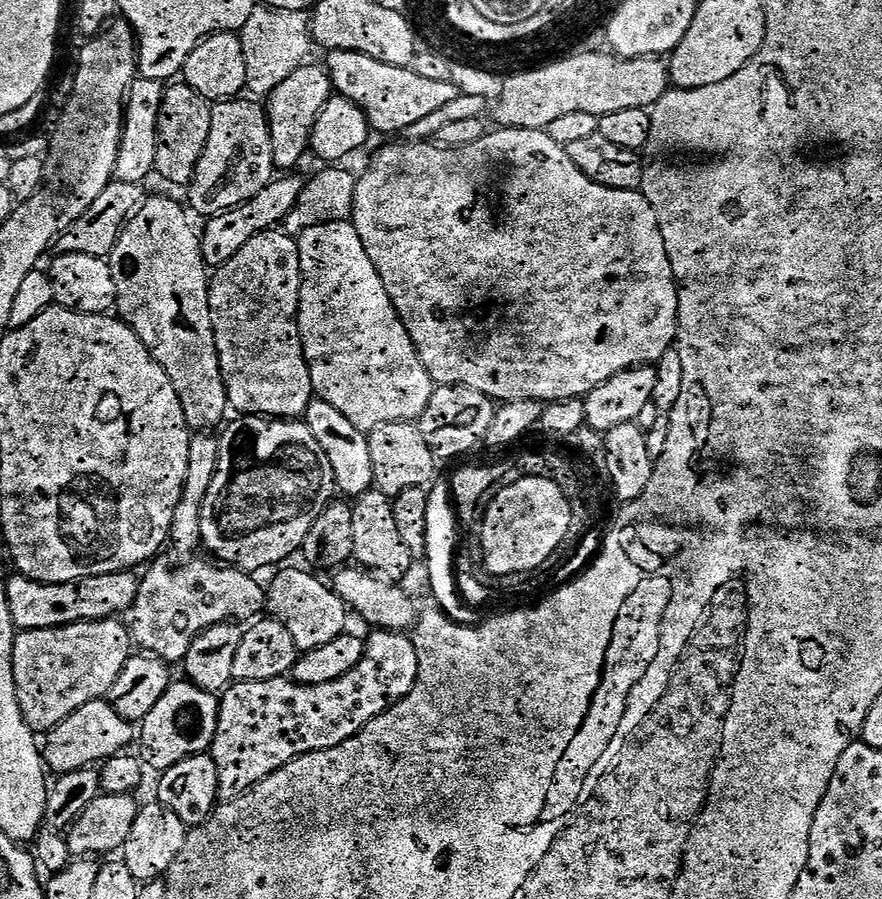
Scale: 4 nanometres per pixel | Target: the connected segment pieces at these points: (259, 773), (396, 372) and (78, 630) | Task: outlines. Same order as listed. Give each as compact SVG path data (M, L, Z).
M376 630L372 634L372 637L364 640L364 656L354 666L354 670L334 682L306 686L281 678L266 682L236 682L224 689L219 697L218 726L210 749L214 766L218 768L218 796L221 801L235 800L237 796L249 792L258 782L299 756L346 742L351 736L360 733L374 717L381 716L387 708L391 708L398 697L408 694L416 683L418 662L418 654L411 639L403 631Z
M340 223L338 225L321 225L320 228L312 228L298 237L298 251L300 254L300 340L304 343L304 358L308 362L312 390L317 397L321 396L337 417L341 416L348 424L353 424L360 434L371 434L377 428L385 425L407 424L419 421L420 416L426 410L434 391L434 381L424 368L420 355L416 352L416 343L410 338L404 321L396 313L396 307L392 304L390 294L374 266L370 262L370 254L366 254L366 246L362 238L358 238L358 230L353 223Z
M114 618L68 624L65 628L21 631L12 643L12 678L16 684L16 698L24 723L33 730L51 730L61 724L71 712L86 706L86 702L105 699L118 674L122 674L122 666L128 661L132 647L127 627Z

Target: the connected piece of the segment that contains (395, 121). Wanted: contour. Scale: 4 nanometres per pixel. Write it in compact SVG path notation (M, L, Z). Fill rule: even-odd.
M333 49L328 58L328 76L332 82L333 89L343 98L356 105L368 119L369 127L376 133L382 134L400 134L408 132L423 124L422 128L428 132L432 126L430 121L434 120L436 124L447 123L451 120L460 120L462 117L473 115L478 109L476 97L462 94L450 98L449 92L452 92L451 85L440 82L433 77L428 78L414 71L413 69L392 67L389 64L378 62L366 55L358 55L356 52L342 51Z

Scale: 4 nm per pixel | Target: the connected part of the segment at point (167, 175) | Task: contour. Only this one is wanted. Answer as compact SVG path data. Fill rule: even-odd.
M191 86L184 88L169 87L164 93L164 103L160 106L160 121L156 131L156 167L155 175L161 176L168 184L191 185L196 174L196 167L206 150L206 144L210 138L214 113L211 112L209 101L202 99Z

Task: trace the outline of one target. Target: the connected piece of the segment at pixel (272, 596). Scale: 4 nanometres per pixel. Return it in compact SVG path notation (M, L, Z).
M285 567L285 572L277 571L276 577L272 580L272 585L266 588L266 608L269 608L271 615L284 624L286 630L290 632L290 638L294 638L297 649L301 653L314 650L318 646L326 646L326 642L334 642L334 638L345 635L346 628L344 623L347 622L348 616L346 605L333 591L331 587L324 586L323 582L319 580L319 575L313 574L311 571L305 570L303 567L297 568Z

